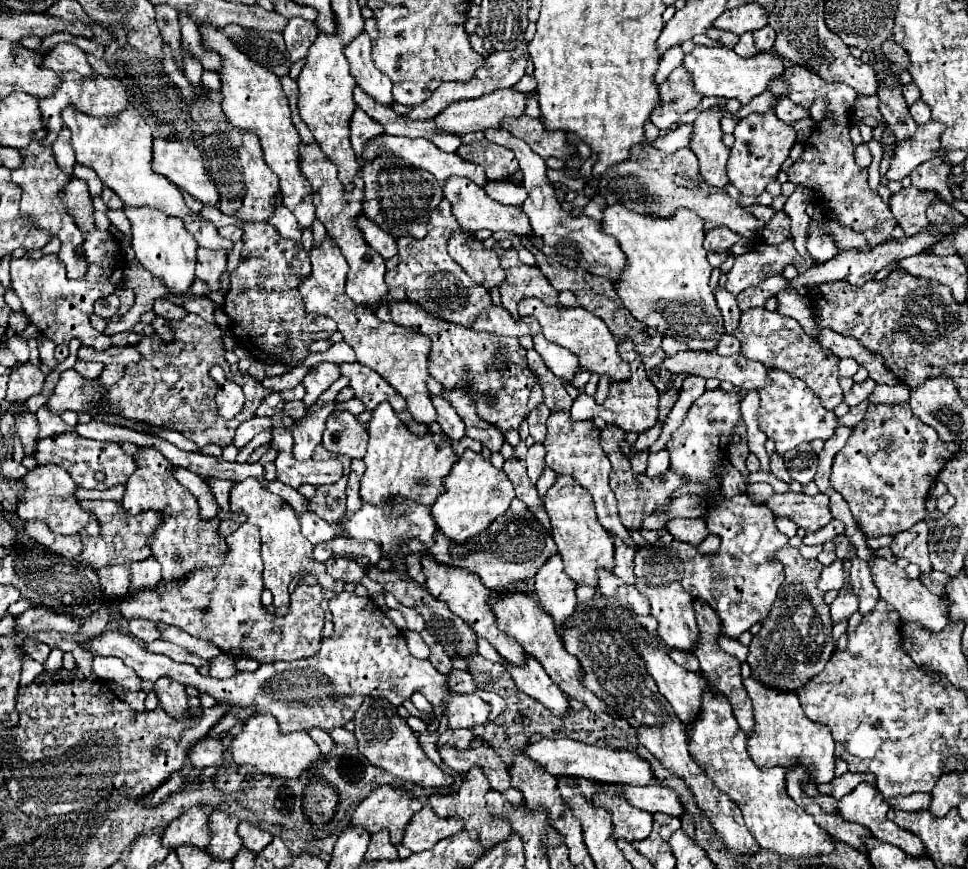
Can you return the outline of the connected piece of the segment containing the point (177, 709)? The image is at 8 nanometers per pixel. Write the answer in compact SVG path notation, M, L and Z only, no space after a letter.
M160 678L154 682L154 692L160 700L160 706L172 716L172 718L186 718L190 716L190 710L186 706L186 690L180 682L170 678Z

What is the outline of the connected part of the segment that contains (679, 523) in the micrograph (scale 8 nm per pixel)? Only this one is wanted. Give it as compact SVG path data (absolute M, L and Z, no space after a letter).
M674 518L666 524L666 528L682 542L688 542L692 546L700 546L700 542L708 536L708 530L706 530L706 524L702 522L702 518Z

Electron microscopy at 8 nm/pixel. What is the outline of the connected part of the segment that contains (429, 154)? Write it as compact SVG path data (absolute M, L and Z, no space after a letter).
M378 136L378 138L374 138L374 140L370 140L370 142L368 142L368 146L366 146L366 150L364 150L364 160L366 160L366 162L372 162L372 158L376 158L376 156L378 156L380 146L384 148L384 152L392 152L392 154L396 154L398 158L402 158L402 160L410 162L412 166L418 166L418 168L422 168L422 170L426 170L426 172L434 174L434 178L436 178L440 184L442 184L442 182L446 182L446 178L448 178L448 176L464 176L464 178L470 178L472 182L476 182L476 184L478 184L478 186L482 186L482 188L488 184L488 178L486 178L486 172L482 170L482 166L478 166L478 164L470 164L470 162L462 160L458 154L446 154L446 152L438 150L434 144L430 144L430 142L428 142L428 140L424 140L424 138Z

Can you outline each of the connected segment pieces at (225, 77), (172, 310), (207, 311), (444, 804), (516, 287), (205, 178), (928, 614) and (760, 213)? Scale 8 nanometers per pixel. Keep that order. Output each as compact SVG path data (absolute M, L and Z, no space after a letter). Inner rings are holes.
M200 24L202 34L202 48L216 52L222 58L222 66L218 70L220 74L220 94L222 94L222 112L226 114L230 124L236 124L238 128L250 130L260 138L260 146L264 150L264 160L280 178L282 188L282 204L298 218L302 230L312 226L314 204L310 198L310 186L306 184L302 172L298 170L298 148L300 148L300 134L296 132L286 94L282 90L282 84L276 74L254 62L244 50L240 50L228 36L220 32L218 26L212 24Z
M160 298L160 300L154 302L154 312L156 312L158 316L166 318L168 322L172 322L172 320L182 320L182 318L188 314L182 306L178 306L178 304L170 302L170 300L164 300L164 298Z
M194 298L194 300L186 300L182 304L188 312L194 312L202 318L206 318L206 322L214 322L214 302L210 298Z
M472 766L472 768L464 774L462 786L460 786L454 794L450 794L448 798L438 798L438 800L433 801L432 807L433 810L438 812L438 816L458 816L458 818L462 818L462 820L464 820L464 830L474 830L474 832L478 832L478 836L482 838L482 844L484 844L486 848L492 848L494 844L498 844L498 842L502 842L504 838L508 838L508 834L510 834L512 828L510 828L510 824L508 824L506 820L500 820L500 818L496 818L496 816L490 816L490 812L486 810L486 800L484 800L484 796L486 796L488 790L490 790L490 784L488 784L482 768L480 768L480 766Z
M514 248L504 250L500 254L500 264L506 272L504 282L500 284L502 306L510 312L514 320L518 320L518 302L528 296L540 298L544 304L558 304L558 292L550 284L550 280L538 270L538 266L526 266L520 262L518 252Z
M156 138L152 144L152 170L156 174L166 176L176 188L188 192L192 198L200 200L206 206L216 206L218 204L218 188L214 186L214 182L210 182L210 174L204 168L204 158L202 152L190 144L190 142L182 142L182 140L162 140Z
M870 550L870 552L872 552L872 564L870 564L872 582L874 582L874 586L880 590L880 596L896 608L896 612L900 614L900 620L902 620L902 622L918 622L918 624L922 624L924 628L934 630L934 632L942 630L942 628L946 626L946 622L948 622L948 618L946 618L948 602L942 600L940 596L930 594L930 592L926 590L926 586L922 586L920 580L910 580L904 570L900 570L894 562L888 562L888 560L880 558L880 556L876 554L876 550Z
M744 205L742 206L743 209L754 215L756 218L764 221L765 223L769 222L772 218L772 214L775 214L775 211L773 208L770 208L770 206L759 206L759 205ZM766 214L766 216L764 216Z

